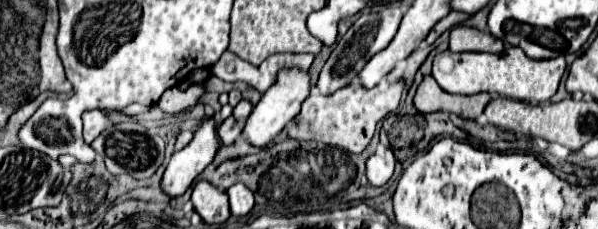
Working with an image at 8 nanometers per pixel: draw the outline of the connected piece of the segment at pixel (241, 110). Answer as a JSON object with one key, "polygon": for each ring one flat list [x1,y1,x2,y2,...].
{"polygon":[[242,99,242,101,234,107,234,113,232,113,232,115,242,123,242,121,246,121,246,119,248,119,250,111,252,111,252,103,250,103,248,99]]}

